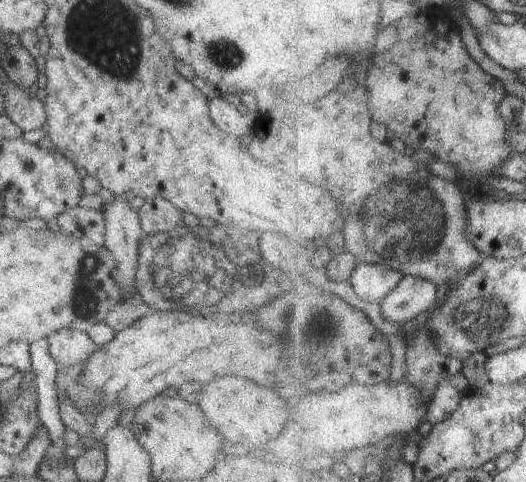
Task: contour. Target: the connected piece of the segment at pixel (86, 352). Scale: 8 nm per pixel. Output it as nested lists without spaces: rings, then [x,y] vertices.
[[[70,328],[55,331],[46,341],[51,358],[63,368],[87,362],[99,349],[86,332]]]

